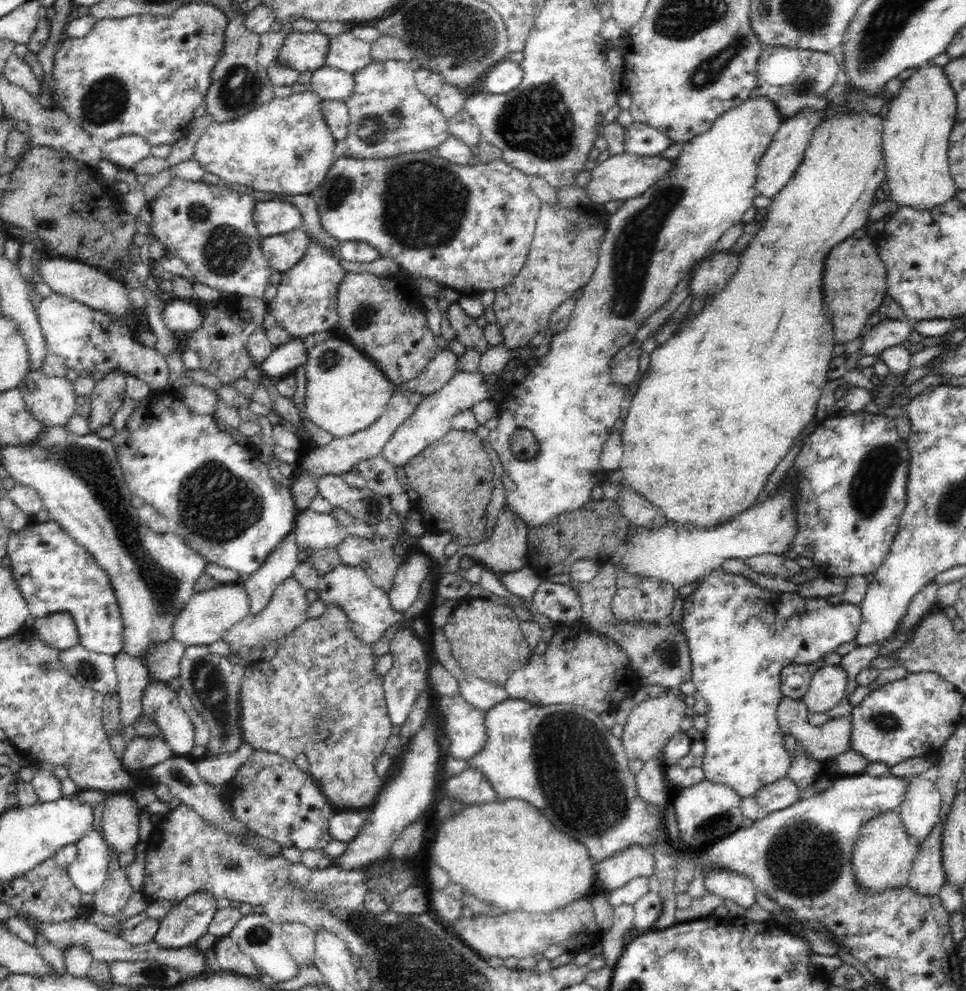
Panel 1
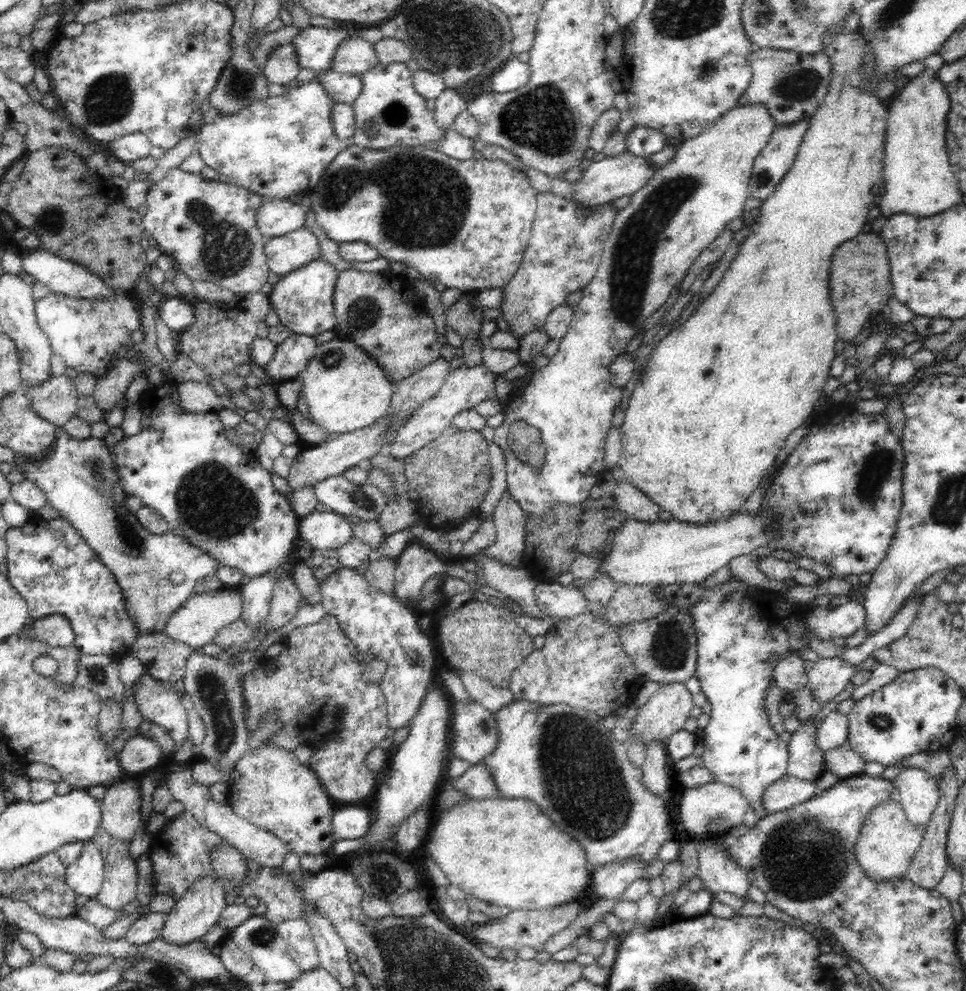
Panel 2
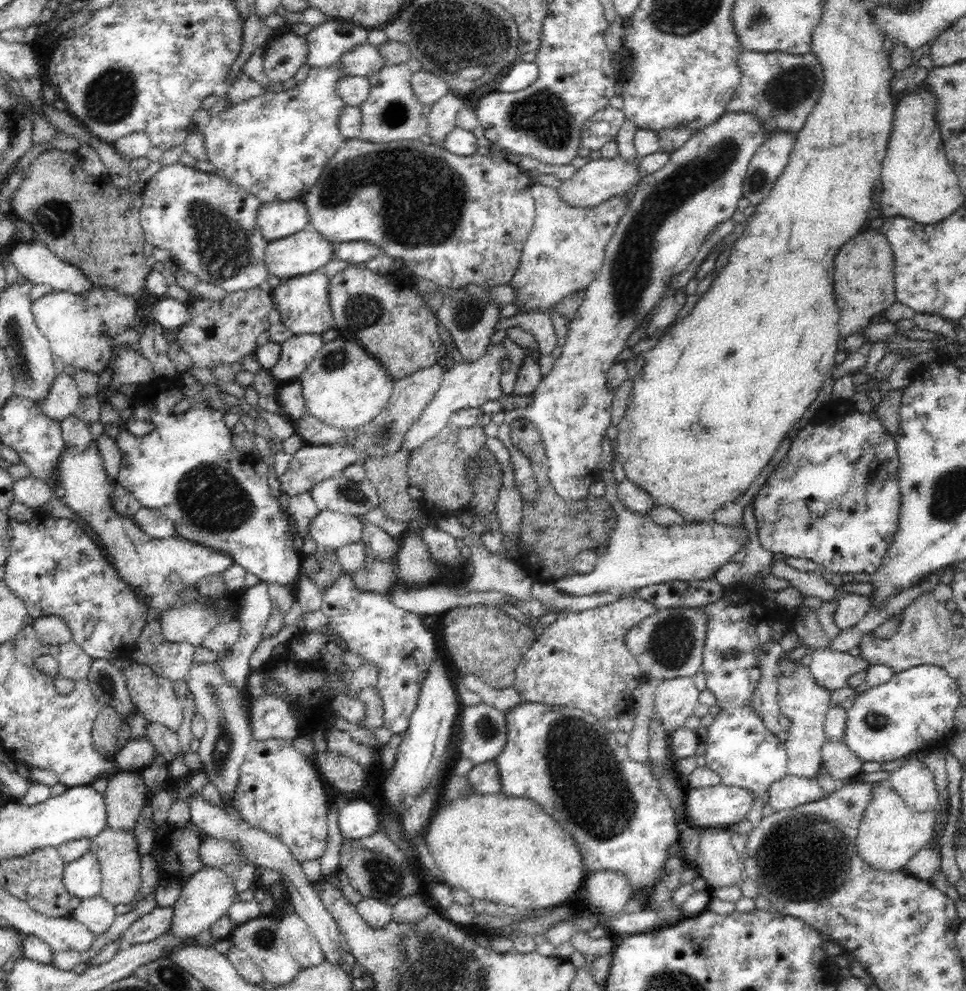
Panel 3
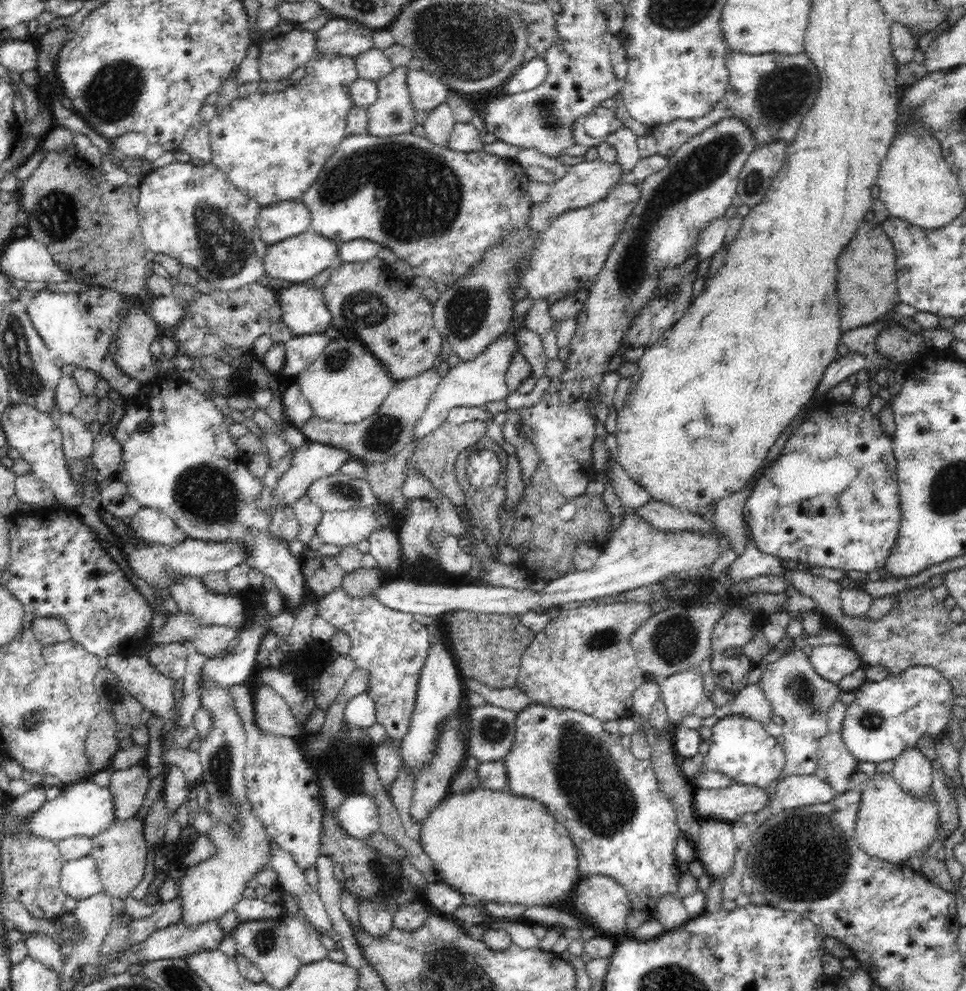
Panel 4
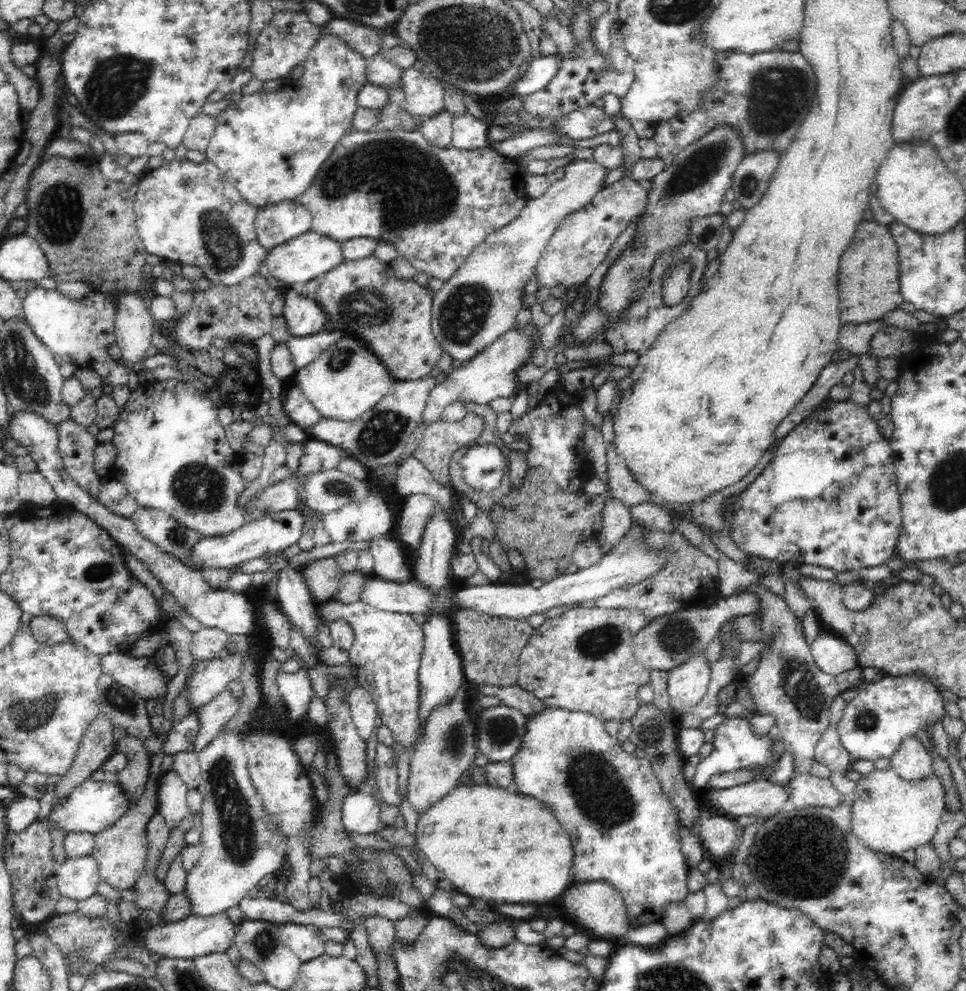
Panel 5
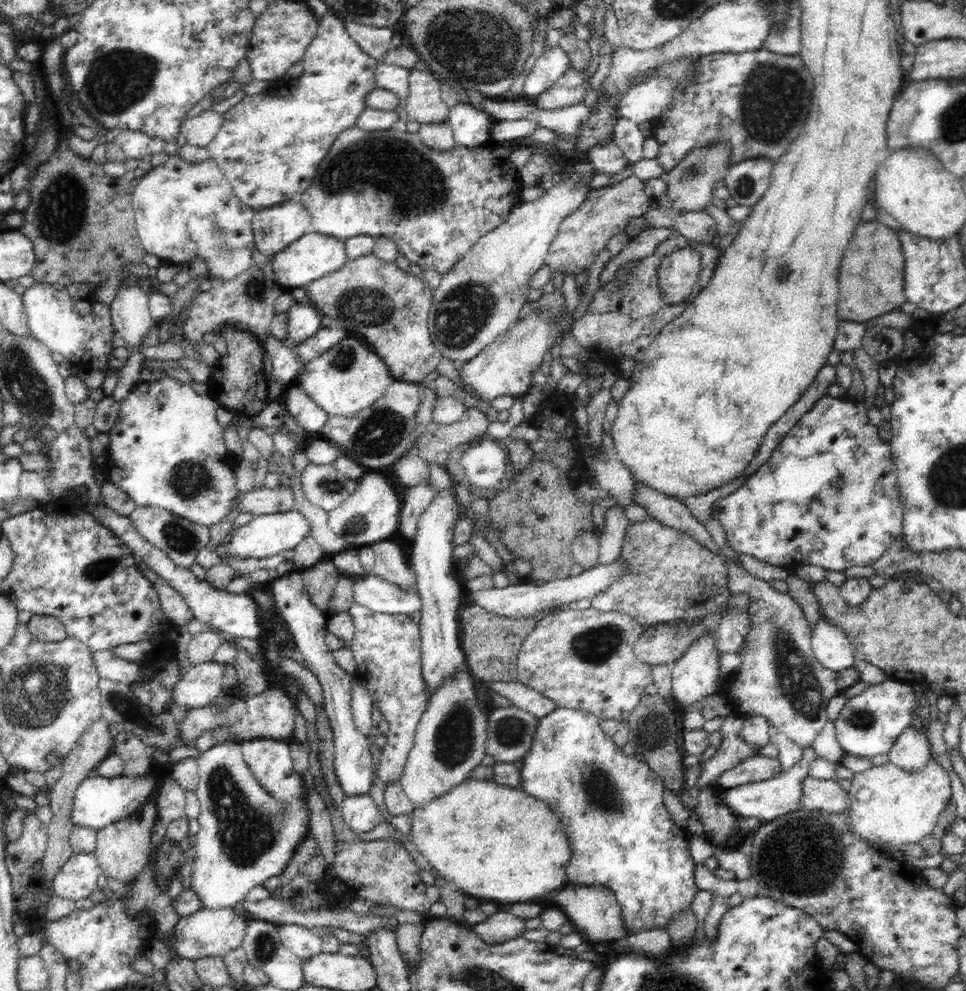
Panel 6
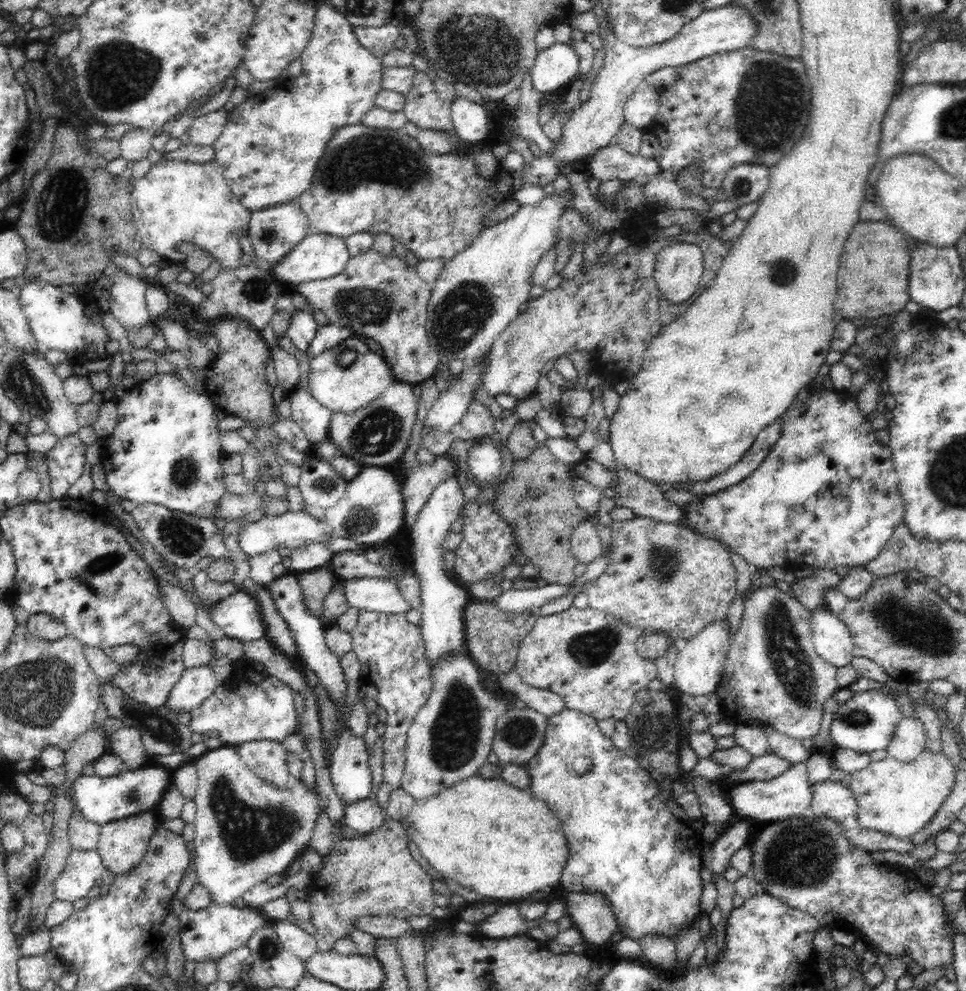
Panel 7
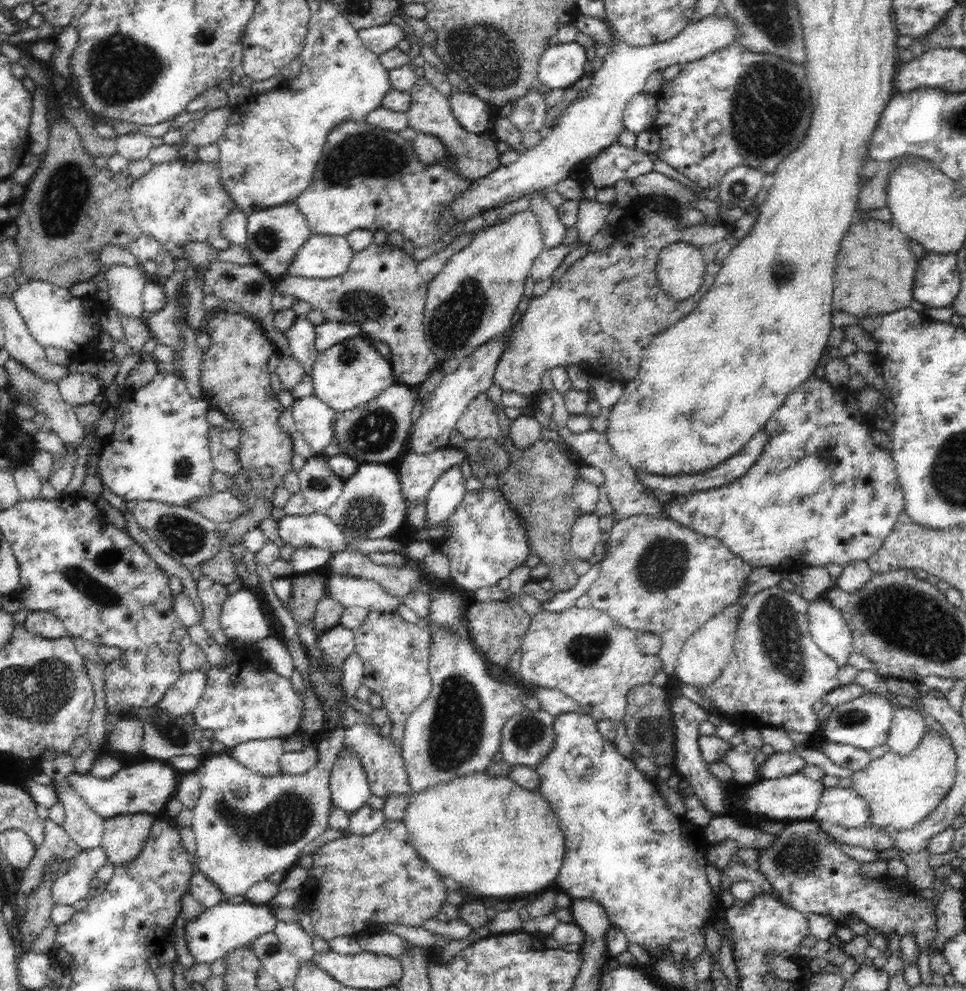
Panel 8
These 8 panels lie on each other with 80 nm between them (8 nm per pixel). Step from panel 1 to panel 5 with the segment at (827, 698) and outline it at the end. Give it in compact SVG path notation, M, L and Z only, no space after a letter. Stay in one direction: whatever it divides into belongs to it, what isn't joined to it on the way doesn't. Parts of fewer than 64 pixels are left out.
M832 629L821 630L812 641L811 653L818 668L834 677L859 666L856 651Z

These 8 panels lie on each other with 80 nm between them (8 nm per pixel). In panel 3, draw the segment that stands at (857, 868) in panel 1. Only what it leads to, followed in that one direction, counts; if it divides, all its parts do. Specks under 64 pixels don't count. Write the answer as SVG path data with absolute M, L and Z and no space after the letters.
M889 779L872 783L872 798L860 820L856 851L861 859L884 872L905 871L908 861L932 838L936 812L915 812L889 784Z

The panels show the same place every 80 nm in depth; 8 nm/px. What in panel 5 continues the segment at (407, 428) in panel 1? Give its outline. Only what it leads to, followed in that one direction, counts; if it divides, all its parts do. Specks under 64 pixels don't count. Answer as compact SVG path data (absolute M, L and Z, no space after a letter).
M533 321L521 329L515 329L513 326L475 358L463 362L459 368L452 369L450 374L446 374L444 382L434 385L430 391L426 408L421 416L423 426L430 426L432 422L440 421L444 406L448 406L450 402L489 404L497 398L514 397L520 389L526 386L516 383L514 372L519 366L531 363L530 354L536 346L535 342L540 339L539 335Z

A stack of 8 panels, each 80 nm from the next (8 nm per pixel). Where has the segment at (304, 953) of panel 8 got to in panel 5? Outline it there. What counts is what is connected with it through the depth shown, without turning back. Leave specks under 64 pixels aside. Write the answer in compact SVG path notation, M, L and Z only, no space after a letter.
M284 923L279 925L279 929L284 944L296 951L296 956L303 963L325 953L324 943L318 939L312 928L296 923Z

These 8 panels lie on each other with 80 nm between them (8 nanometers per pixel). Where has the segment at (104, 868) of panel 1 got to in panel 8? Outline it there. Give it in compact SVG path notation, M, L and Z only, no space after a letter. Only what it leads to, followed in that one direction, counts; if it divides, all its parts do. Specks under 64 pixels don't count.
M101 845L75 854L70 870L60 873L52 884L54 904L73 906L86 899L92 878L104 864L107 864L107 856Z

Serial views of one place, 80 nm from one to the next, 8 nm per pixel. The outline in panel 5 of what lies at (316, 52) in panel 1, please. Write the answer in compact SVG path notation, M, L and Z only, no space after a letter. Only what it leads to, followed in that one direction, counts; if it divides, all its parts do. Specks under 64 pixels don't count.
M334 16L322 26L321 32L339 36L352 50L359 52L366 61L375 57L382 50L381 34L384 33L384 30L380 28L364 26Z

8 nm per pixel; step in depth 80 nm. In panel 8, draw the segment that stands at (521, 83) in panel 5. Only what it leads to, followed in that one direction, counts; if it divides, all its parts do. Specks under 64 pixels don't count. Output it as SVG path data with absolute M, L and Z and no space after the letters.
M576 41L549 46L540 57L538 79L548 89L568 89L587 76L584 65L587 54Z

